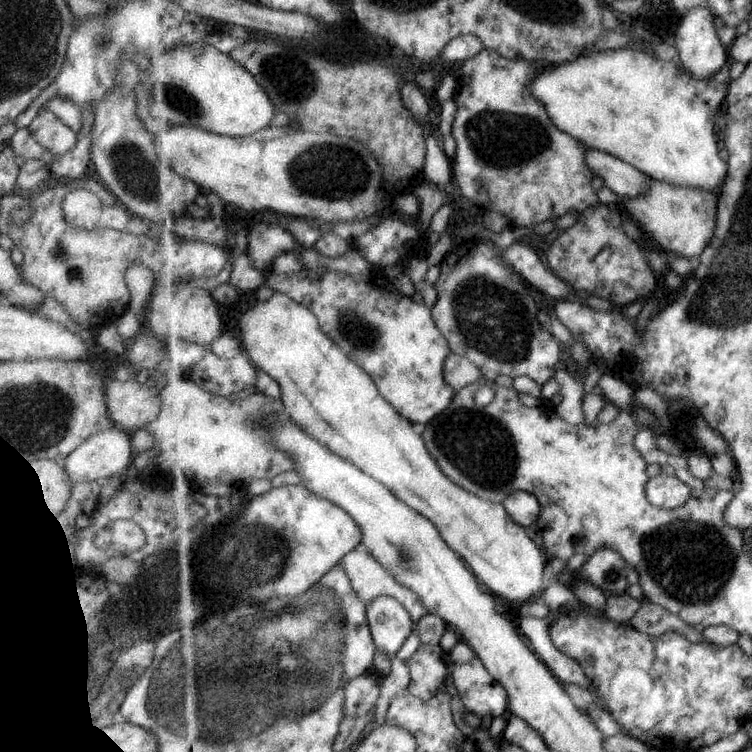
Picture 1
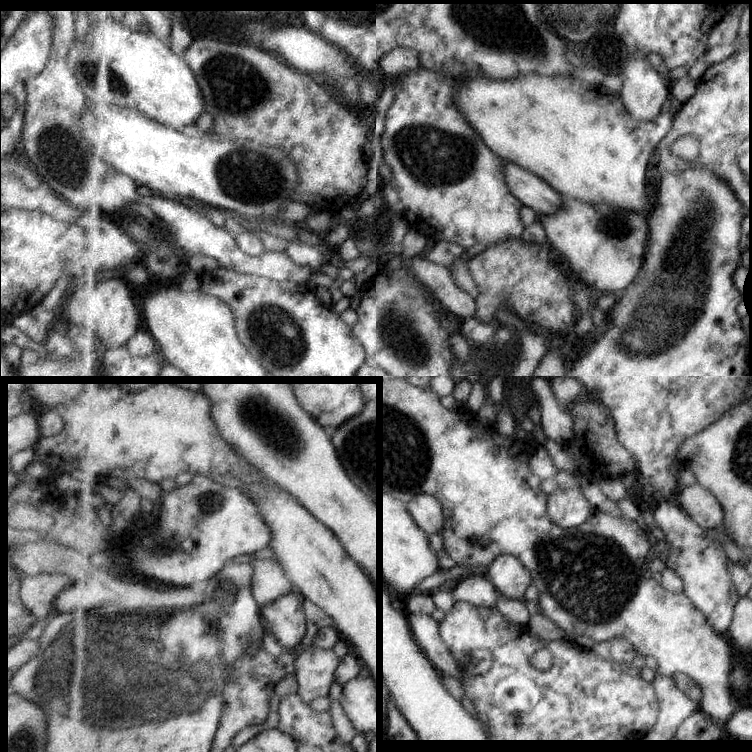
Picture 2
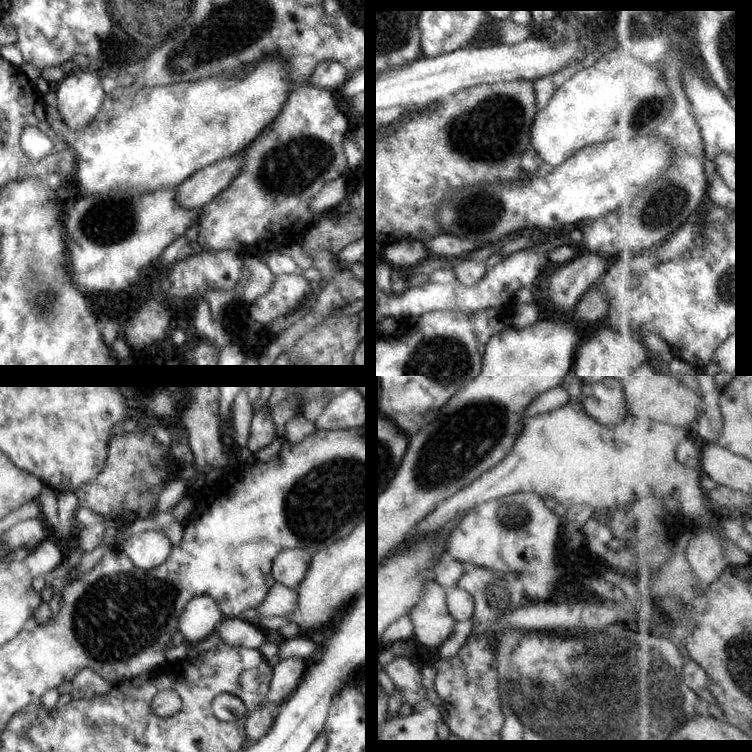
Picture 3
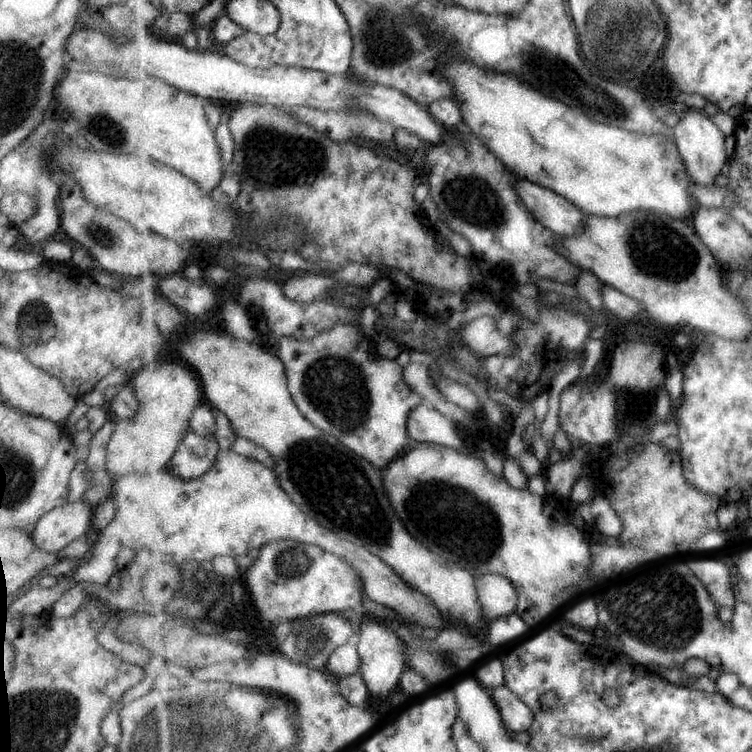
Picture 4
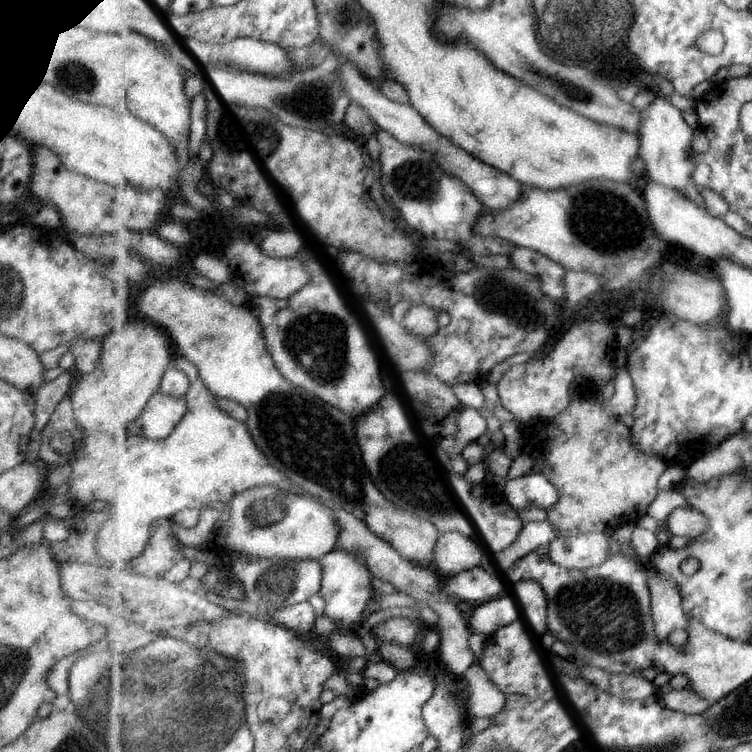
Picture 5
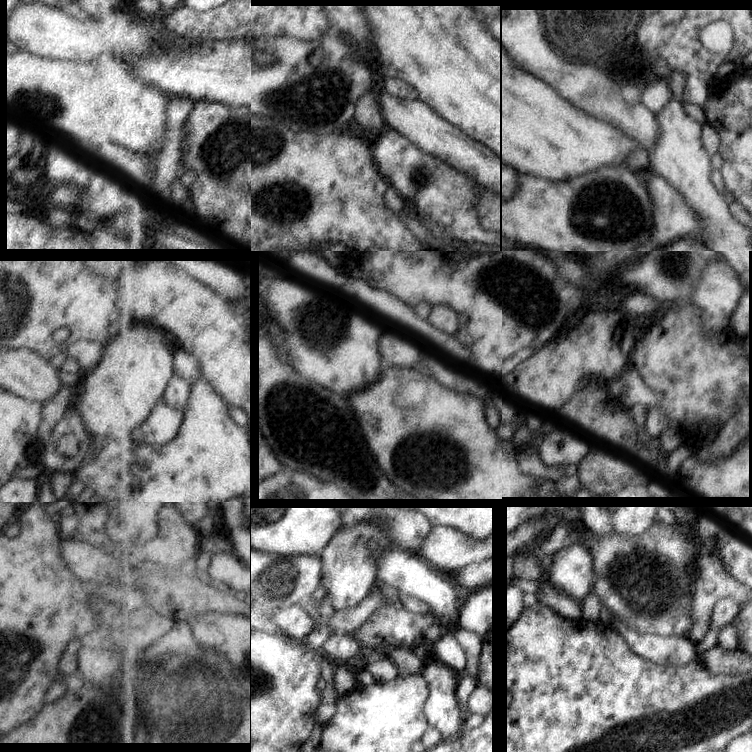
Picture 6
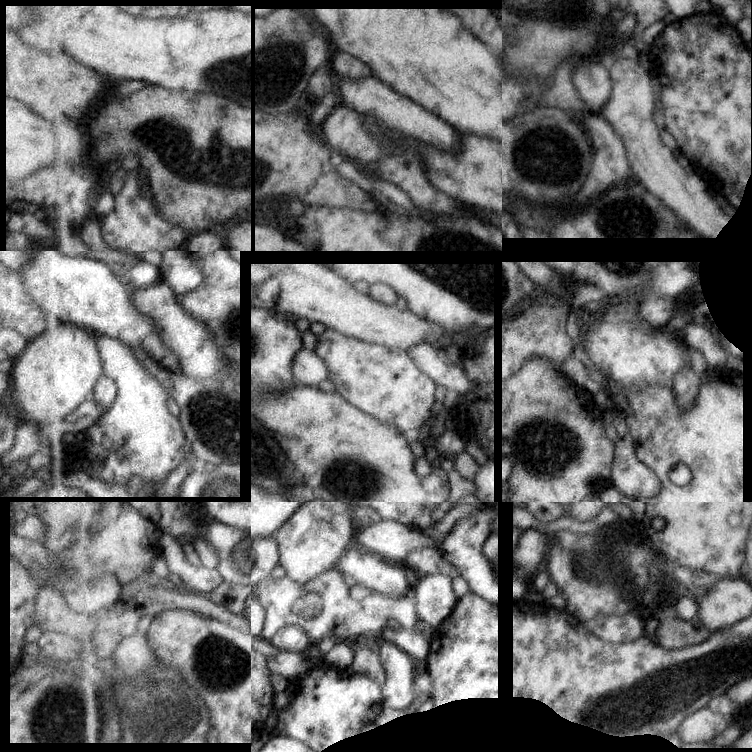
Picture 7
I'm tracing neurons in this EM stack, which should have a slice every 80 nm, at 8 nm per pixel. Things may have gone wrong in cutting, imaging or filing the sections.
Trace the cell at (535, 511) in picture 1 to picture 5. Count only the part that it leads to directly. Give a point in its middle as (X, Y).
(457, 553)

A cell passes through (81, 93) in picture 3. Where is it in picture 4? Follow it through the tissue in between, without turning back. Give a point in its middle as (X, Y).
(704, 145)

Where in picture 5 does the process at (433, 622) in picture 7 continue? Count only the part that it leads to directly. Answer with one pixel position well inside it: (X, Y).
(487, 618)

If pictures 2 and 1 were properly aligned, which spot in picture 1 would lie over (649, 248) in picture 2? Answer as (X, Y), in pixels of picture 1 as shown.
(726, 211)

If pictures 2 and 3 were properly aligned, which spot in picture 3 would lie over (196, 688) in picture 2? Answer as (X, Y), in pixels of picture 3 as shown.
(524, 705)

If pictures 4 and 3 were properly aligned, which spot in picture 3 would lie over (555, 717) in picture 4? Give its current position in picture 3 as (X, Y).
(224, 723)

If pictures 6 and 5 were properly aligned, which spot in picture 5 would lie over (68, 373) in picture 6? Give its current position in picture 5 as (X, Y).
(62, 371)

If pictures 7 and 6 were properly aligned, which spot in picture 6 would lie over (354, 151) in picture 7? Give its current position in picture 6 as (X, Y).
(399, 179)

